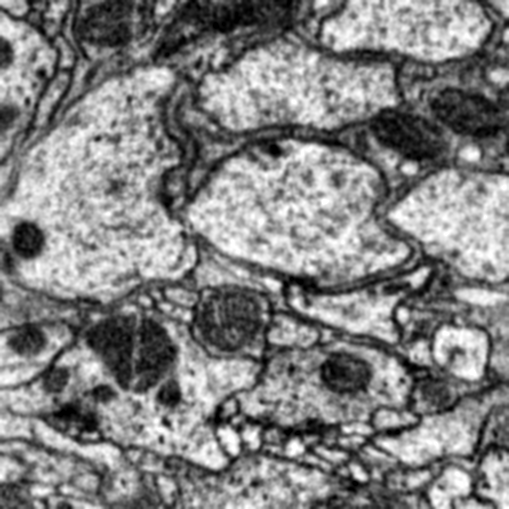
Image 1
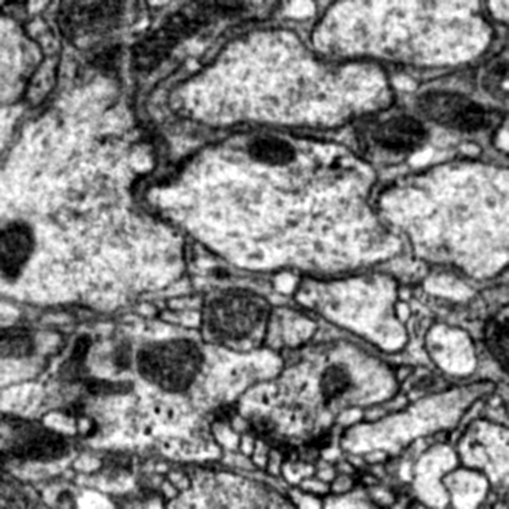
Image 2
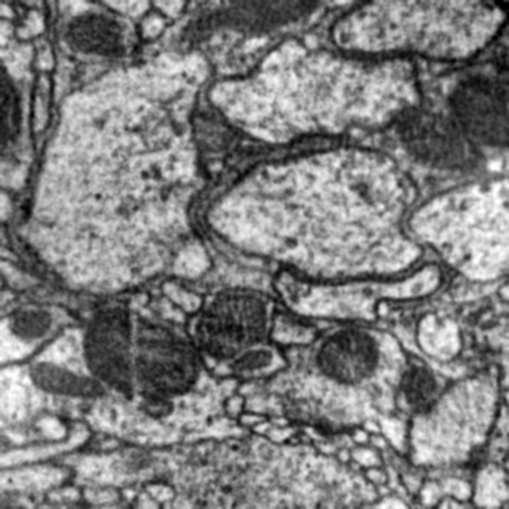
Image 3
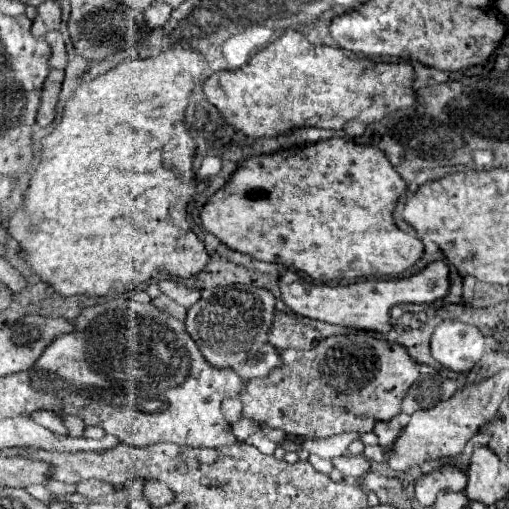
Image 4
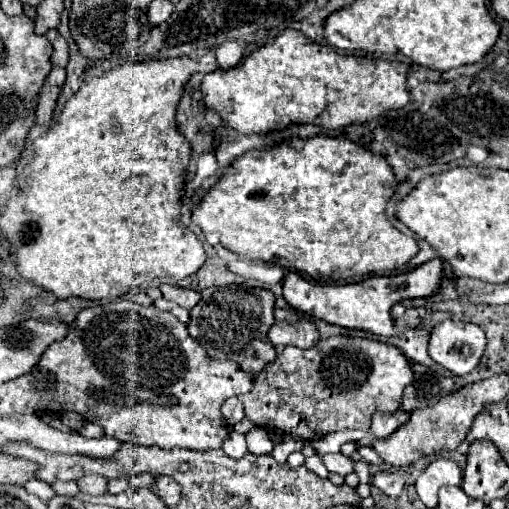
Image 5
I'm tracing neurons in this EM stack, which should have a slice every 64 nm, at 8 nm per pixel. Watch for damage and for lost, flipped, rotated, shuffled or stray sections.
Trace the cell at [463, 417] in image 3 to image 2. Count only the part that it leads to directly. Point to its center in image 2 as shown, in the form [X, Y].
[440, 412]

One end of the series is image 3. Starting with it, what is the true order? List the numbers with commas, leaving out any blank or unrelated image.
3, 4, 5, 1, 2

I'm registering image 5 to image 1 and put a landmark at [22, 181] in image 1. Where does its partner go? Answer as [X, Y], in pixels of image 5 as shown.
[27, 174]

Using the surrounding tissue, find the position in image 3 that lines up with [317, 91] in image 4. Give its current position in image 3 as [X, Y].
[315, 96]

